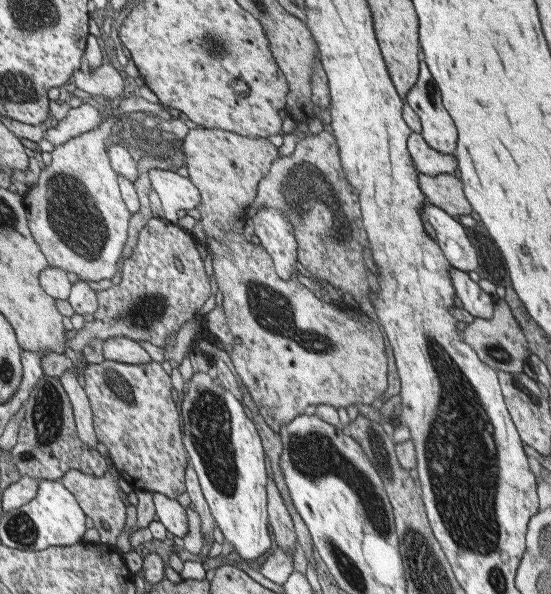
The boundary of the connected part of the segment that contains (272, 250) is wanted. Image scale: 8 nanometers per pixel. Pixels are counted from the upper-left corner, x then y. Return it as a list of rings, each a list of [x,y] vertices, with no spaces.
[[[260,208],[250,218],[253,238],[268,251],[275,273],[281,279],[295,276],[295,239],[285,213],[276,208]]]

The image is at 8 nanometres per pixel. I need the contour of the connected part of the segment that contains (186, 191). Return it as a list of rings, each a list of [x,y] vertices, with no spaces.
[[[153,169],[150,172],[152,188],[157,193],[163,216],[169,222],[177,222],[177,210],[191,210],[200,202],[200,195],[191,181],[175,170]]]

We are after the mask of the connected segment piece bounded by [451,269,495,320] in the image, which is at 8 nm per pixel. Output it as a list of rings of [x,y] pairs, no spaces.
[[[453,269],[452,283],[456,287],[457,298],[461,301],[461,308],[474,318],[487,320],[492,317],[494,297],[487,295],[476,282],[471,281],[466,272]]]

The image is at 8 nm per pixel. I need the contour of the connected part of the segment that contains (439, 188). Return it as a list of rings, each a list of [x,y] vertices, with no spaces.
[[[419,174],[419,188],[428,197],[429,204],[441,208],[449,216],[456,218],[458,215],[471,214],[471,205],[454,174]]]

